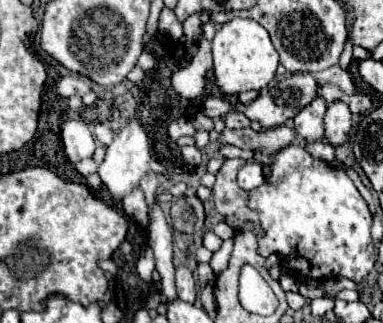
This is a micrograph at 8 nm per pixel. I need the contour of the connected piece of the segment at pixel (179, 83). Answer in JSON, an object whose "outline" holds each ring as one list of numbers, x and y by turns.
{"outline":[[201,34,195,40,195,56,191,60,189,66,181,68,179,72,175,72,171,76,171,84,175,88,177,94,181,94,183,98,199,98,205,90,205,74,211,70,213,62,211,62,211,42]]}

